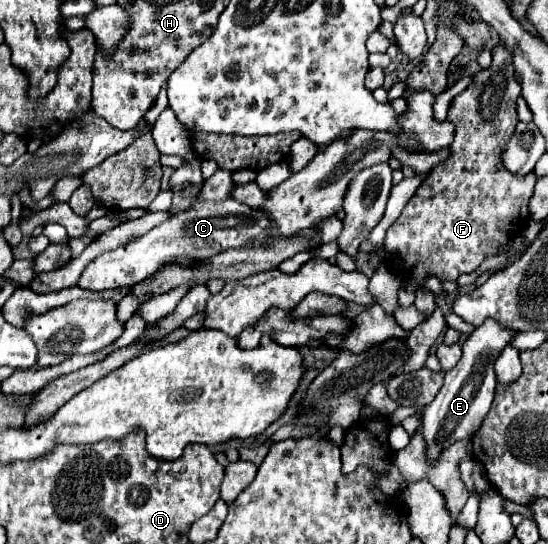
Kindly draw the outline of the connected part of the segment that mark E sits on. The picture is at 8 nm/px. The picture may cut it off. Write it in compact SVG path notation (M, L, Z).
M485 320L485 324L477 326L475 332L463 344L461 360L453 370L445 374L443 388L423 412L423 438L427 440L429 460L437 460L441 448L447 448L447 444L463 438L471 438L481 426L481 422L485 420L485 414L489 412L497 386L493 362L497 354L509 344L509 336L513 336L511 330L501 328L495 320Z

